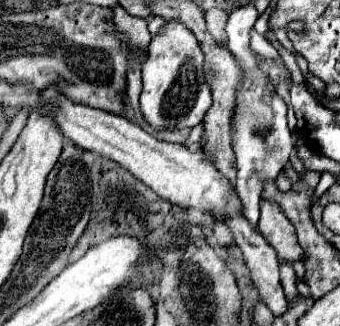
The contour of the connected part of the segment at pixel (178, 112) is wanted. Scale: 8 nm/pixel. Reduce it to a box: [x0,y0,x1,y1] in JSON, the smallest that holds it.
[141,20,213,130]

